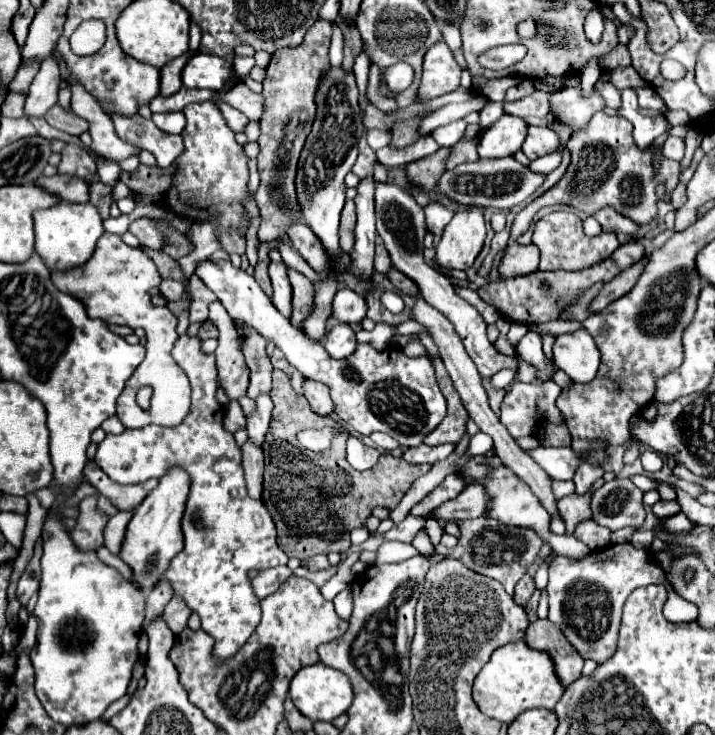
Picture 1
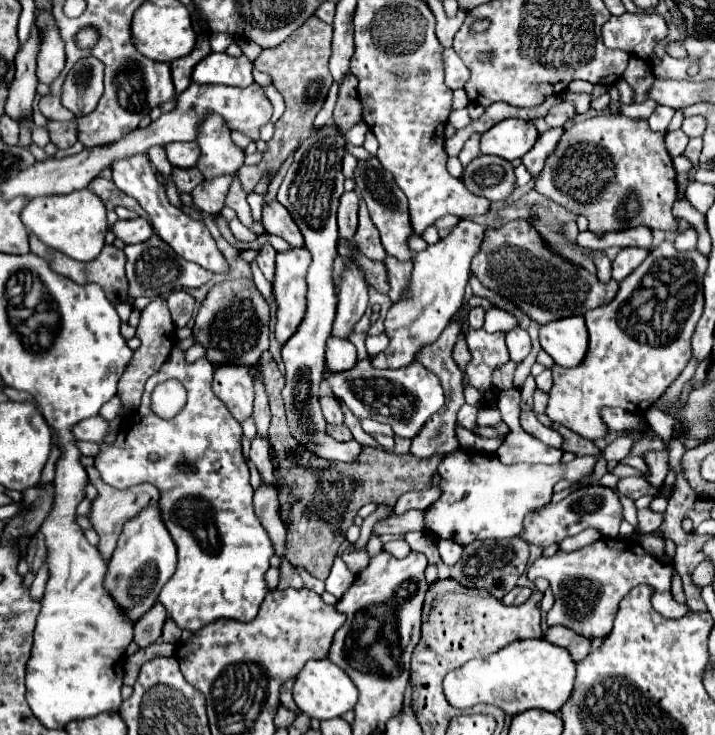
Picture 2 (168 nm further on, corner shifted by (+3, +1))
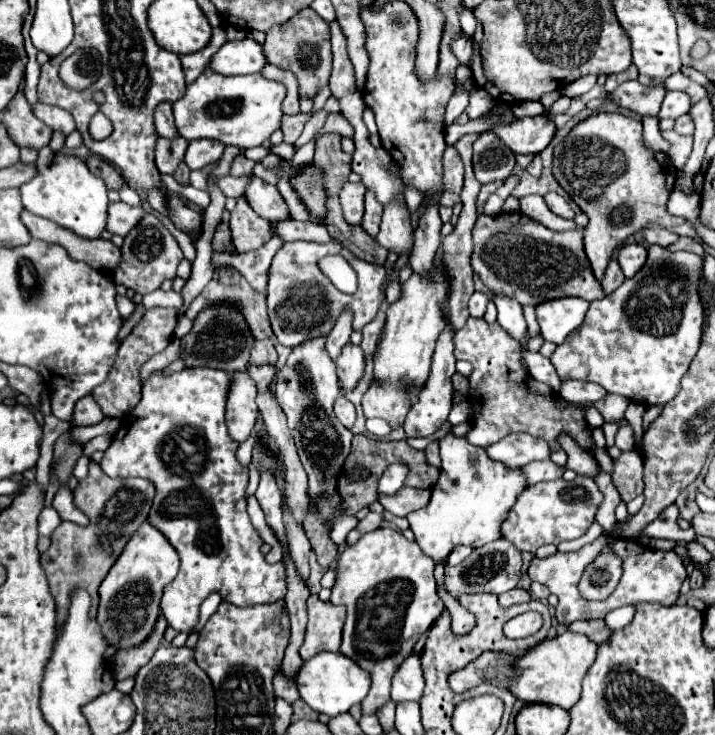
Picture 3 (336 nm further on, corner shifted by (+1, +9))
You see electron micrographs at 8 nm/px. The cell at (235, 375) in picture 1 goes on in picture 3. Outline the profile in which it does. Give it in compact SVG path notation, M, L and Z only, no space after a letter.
M235 372L227 396L227 428L233 440L239 444L253 434L253 426L259 418L255 404L257 386L247 372Z

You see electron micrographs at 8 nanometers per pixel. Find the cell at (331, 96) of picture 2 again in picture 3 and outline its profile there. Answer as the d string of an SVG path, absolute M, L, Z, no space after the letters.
M311 139L305 146L302 146L293 157L293 166L291 172L310 164L313 161L315 150L315 140Z

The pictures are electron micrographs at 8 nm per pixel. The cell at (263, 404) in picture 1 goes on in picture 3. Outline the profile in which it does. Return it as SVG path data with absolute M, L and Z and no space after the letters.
M267 472L261 476L259 488L255 492L255 498L259 500L261 510L265 512L265 520L267 524L273 528L283 552L287 548L287 536L285 536L285 524L283 524L283 512L281 512L281 490L275 482L273 476L269 476Z

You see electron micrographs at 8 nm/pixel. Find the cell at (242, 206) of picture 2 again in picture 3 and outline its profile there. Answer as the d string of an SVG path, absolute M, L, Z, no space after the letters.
M245 198L237 200L229 224L233 232L233 242L239 252L255 250L271 238L271 224L261 216L257 216Z

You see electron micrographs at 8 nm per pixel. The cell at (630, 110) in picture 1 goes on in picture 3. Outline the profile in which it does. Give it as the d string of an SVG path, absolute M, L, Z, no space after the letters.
M679 90L667 92L659 116L661 116L661 118L677 118L677 116L689 112L689 108L691 108L691 98L689 98L689 94L679 92Z

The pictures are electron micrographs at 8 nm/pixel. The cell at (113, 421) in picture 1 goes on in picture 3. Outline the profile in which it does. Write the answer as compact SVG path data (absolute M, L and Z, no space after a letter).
M83 396L75 404L75 414L73 414L73 426L93 426L103 420L103 412L99 404L91 396Z

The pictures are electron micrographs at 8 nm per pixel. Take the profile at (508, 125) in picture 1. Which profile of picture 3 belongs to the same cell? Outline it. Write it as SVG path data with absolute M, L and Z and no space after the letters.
M543 114L535 118L515 120L507 126L495 126L493 132L515 152L515 154L541 154L549 142L553 140L557 128L555 124Z

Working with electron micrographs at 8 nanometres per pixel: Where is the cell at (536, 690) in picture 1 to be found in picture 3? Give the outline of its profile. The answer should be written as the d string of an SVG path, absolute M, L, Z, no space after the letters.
M565 632L561 636L541 642L537 648L529 650L519 660L501 660L499 654L485 652L481 658L477 658L463 670L453 672L449 676L449 686L453 688L453 692L463 692L483 682L495 682L507 686L519 700L553 704L563 710L571 710L573 704L577 704L577 700L581 698L581 680L597 658L597 648L599 646L585 634Z

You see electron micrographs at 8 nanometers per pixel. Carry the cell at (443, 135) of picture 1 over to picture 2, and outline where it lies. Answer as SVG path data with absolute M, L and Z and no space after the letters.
M461 108L461 110L453 110L451 116L449 116L449 124L455 128L455 130L461 130L469 124L469 114L467 114L467 108Z

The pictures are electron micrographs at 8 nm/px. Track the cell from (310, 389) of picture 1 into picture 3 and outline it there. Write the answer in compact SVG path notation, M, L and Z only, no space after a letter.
M339 396L337 402L335 402L335 416L339 418L339 422L341 422L345 428L351 428L351 426L355 424L357 412L355 412L355 406L353 406L345 396Z

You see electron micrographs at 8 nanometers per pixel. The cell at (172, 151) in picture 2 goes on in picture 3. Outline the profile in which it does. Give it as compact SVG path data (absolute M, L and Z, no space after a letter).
M193 140L193 142L189 142L187 154L185 154L185 164L191 170L203 168L207 164L217 162L223 156L223 150L225 150L225 144L221 144L217 140Z

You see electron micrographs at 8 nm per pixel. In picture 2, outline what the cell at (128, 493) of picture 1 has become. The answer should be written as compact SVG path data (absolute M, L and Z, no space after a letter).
M93 466L87 468L87 474L89 474L89 482L91 482L91 484L97 488L97 492L99 492L99 496L97 496L97 498L93 500L93 504L91 504L93 510L91 510L89 522L93 524L95 532L97 532L99 538L101 538L97 550L101 552L101 556L103 556L105 560L109 560L111 554L113 554L113 550L115 550L115 544L117 544L117 538L119 538L119 534L121 534L123 524L125 524L129 518L133 518L143 506L157 502L157 500L159 500L159 488L155 488L153 484L139 484L139 486L131 486L131 488L125 488L125 490L115 490L115 488L111 488L109 484L105 484L105 482L101 480L99 472L97 472Z

